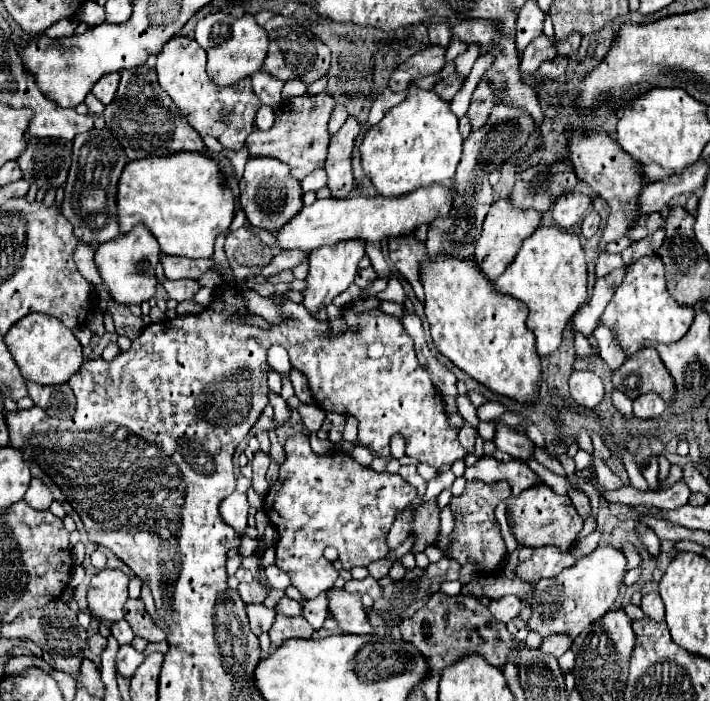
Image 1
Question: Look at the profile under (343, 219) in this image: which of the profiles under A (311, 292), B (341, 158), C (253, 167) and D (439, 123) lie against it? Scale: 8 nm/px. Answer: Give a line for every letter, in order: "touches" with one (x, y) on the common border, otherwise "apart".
A: touches (340, 241)
B: touches (341, 198)
C: touches (289, 220)
D: touches (413, 190)

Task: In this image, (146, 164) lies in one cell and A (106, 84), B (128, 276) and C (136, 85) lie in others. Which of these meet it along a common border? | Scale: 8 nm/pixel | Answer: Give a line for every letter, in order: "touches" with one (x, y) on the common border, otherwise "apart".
A: apart
B: touches (148, 230)
C: touches (170, 153)

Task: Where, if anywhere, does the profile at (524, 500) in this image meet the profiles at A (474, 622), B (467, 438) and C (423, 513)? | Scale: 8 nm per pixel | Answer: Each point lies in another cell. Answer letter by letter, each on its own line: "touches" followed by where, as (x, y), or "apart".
A: apart
B: apart
C: apart

